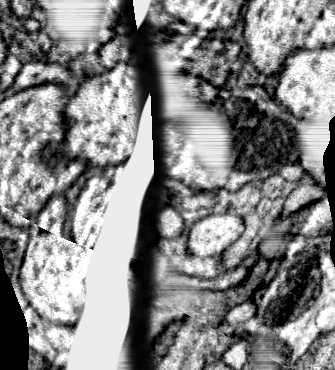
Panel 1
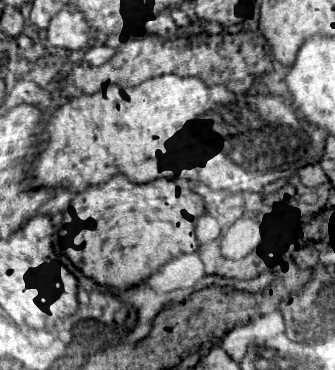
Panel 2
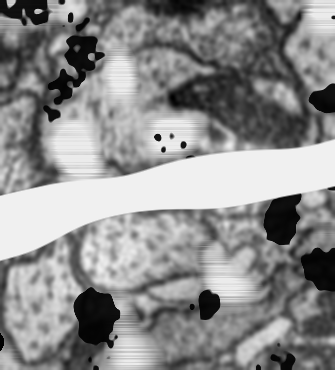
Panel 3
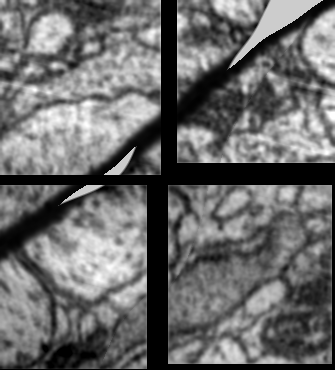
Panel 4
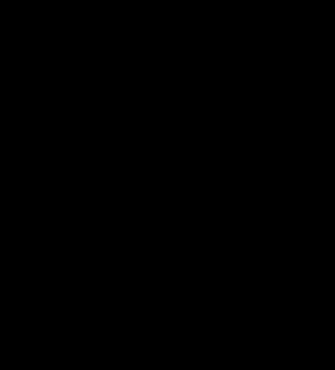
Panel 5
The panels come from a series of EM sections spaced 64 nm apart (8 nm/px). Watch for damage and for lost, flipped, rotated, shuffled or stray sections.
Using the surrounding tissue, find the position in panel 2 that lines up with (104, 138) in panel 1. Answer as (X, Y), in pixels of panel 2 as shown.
(88, 154)

